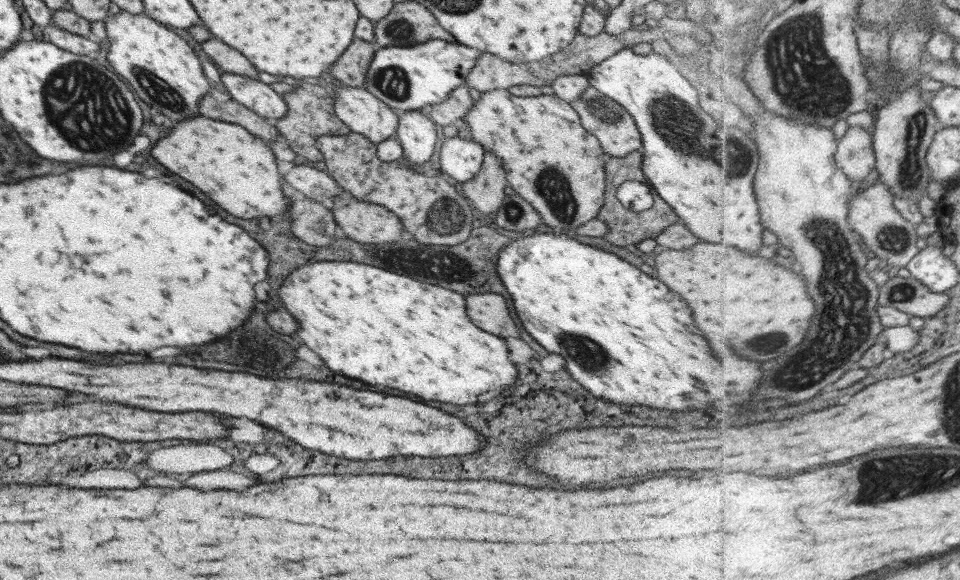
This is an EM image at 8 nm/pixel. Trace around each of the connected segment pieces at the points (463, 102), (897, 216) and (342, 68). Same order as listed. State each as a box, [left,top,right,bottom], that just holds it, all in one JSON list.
[[430,84,474,126],[850,182,921,267],[330,39,377,87]]

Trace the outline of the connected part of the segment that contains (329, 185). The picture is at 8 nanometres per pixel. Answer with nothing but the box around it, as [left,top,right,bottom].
[283,165,344,206]

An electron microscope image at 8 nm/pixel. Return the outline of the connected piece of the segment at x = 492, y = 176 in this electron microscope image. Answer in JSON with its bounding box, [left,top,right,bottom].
[462,151,507,216]

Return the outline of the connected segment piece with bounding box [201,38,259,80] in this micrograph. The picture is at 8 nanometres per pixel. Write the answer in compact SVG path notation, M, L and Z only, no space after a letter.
M210 38L210 40L201 42L201 46L202 50L212 58L214 64L217 64L224 73L230 72L259 80L258 70L240 52L226 46L224 42L220 42L216 38Z

